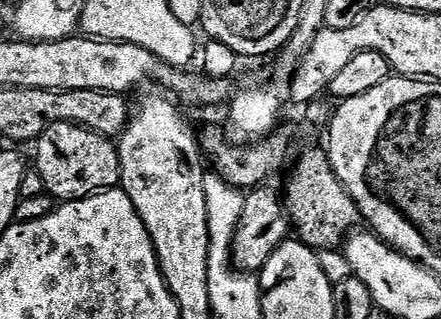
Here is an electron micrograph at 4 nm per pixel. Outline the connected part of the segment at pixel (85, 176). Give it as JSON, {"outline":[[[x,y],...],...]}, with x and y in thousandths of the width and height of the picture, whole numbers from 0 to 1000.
{"outline":[[[141,382],[111,417],[93,423],[79,448],[79,467],[82,542],[98,552],[104,599],[141,636],[170,633],[177,621],[200,621],[204,608],[224,608],[274,580],[274,492],[265,458],[195,395]]]}

